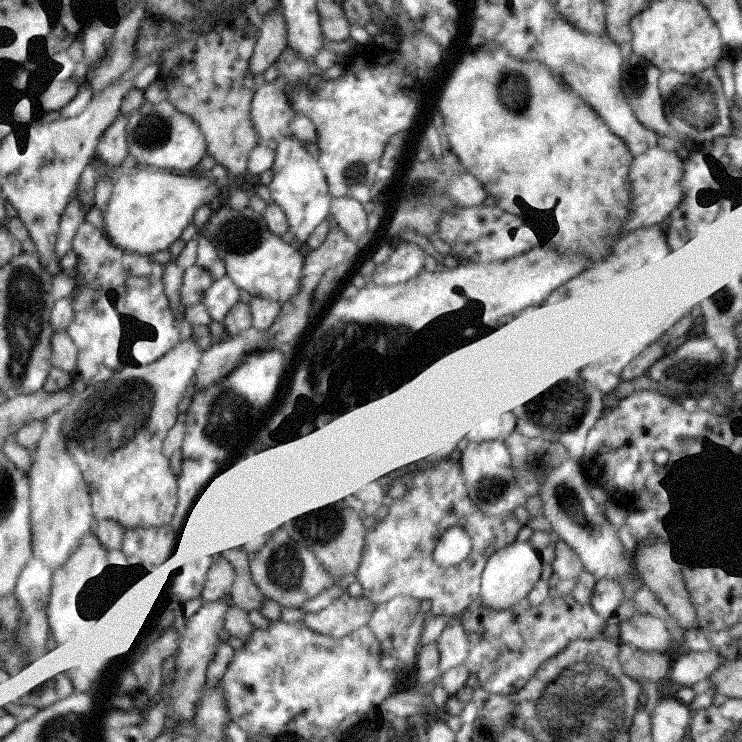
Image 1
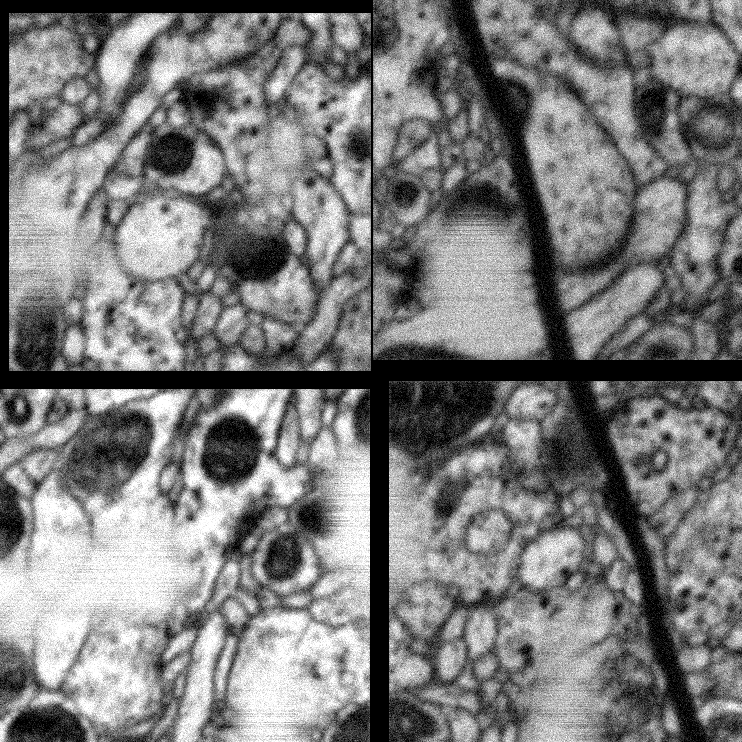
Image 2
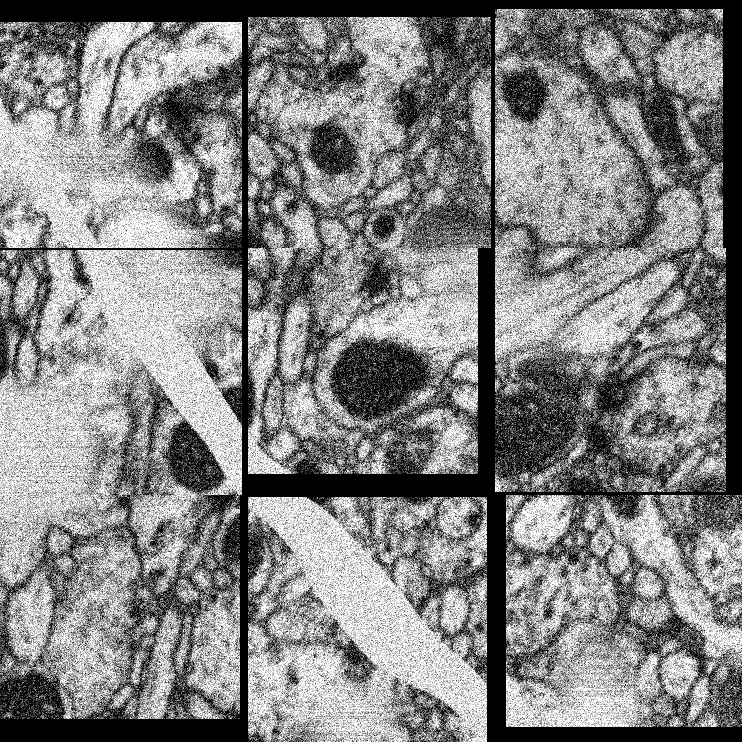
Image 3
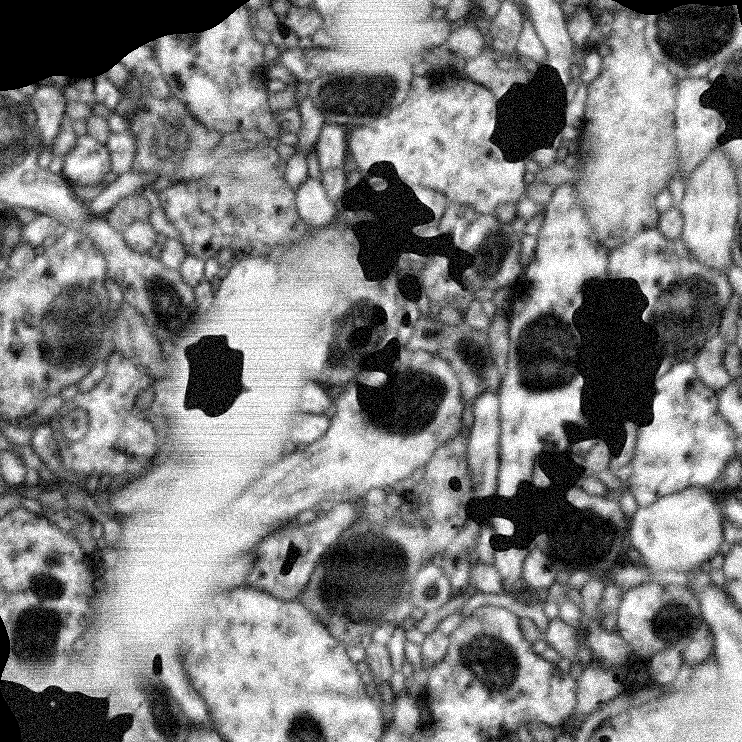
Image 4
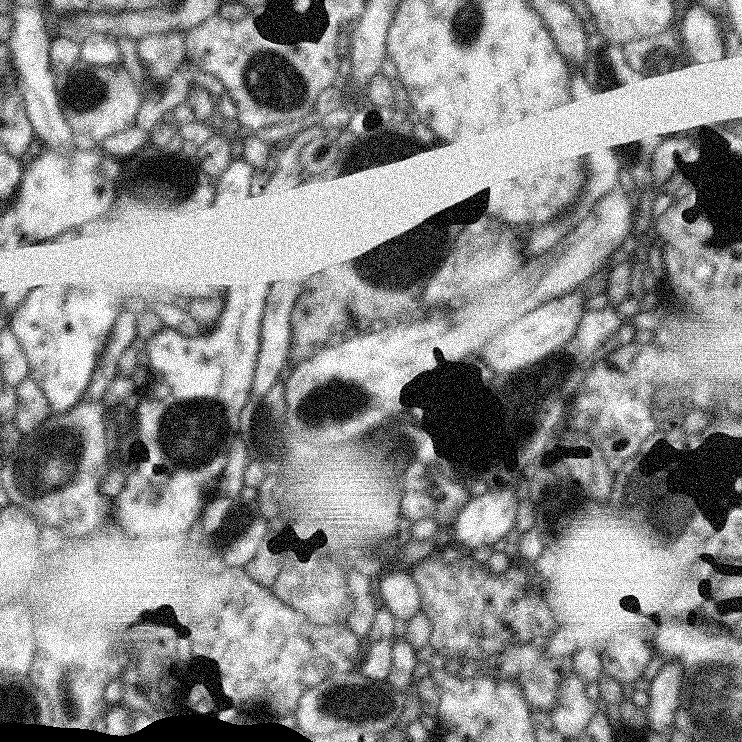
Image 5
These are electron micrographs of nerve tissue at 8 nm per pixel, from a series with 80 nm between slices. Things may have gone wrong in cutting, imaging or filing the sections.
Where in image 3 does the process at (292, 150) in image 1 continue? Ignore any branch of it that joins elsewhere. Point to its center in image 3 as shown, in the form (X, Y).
(199, 486)

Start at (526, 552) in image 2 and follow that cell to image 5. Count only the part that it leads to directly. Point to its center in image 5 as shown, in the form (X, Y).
(487, 519)

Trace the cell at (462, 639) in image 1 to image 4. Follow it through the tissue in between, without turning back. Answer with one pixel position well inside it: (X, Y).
(314, 209)

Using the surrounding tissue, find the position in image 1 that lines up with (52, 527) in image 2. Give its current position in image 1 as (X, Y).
(48, 498)

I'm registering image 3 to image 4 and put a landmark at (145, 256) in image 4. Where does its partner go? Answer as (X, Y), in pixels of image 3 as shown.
(641, 562)

